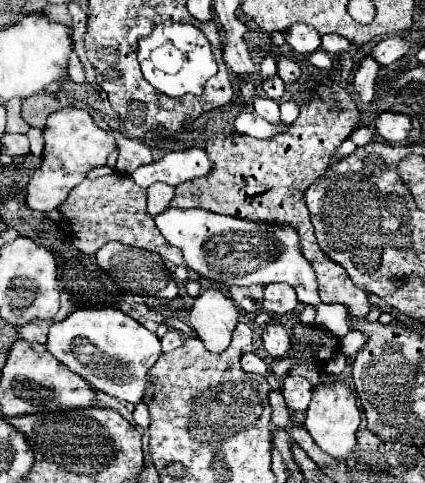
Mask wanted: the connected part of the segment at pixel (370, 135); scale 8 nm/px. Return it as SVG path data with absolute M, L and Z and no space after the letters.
M368 126L360 127L355 129L349 136L349 138L357 145L357 147L367 145L372 141L375 141L375 136L377 132L370 129Z

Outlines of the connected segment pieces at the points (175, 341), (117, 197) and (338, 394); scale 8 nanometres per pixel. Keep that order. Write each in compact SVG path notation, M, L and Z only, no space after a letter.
M169 331L169 333L161 339L161 351L165 353L165 351L171 351L171 349L177 349L181 343L183 343L183 339L179 337L179 333L177 333L177 331Z
M111 173L99 179L83 179L63 201L59 207L63 217L73 225L73 235L79 245L75 245L81 253L95 255L105 243L109 241L121 241L131 247L141 247L147 251L155 251L171 263L181 265L183 257L179 249L169 245L163 235L159 233L153 217L147 213L147 193L143 187L135 185L133 179L125 173Z
M333 381L333 383L319 383L317 387L313 387L313 397L307 409L307 417L305 417L305 429L309 431L309 435L313 437L313 441L331 457L343 459L349 457L349 453L355 447L355 431L359 427L359 419L361 411L357 407L355 401L355 393L353 389L343 383L343 381Z

